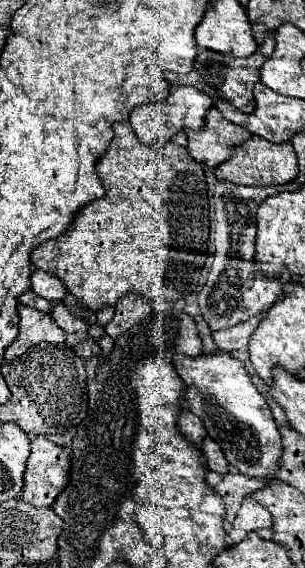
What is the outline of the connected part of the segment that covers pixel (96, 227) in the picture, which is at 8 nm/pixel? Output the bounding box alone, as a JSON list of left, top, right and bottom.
[31,121,209,311]

